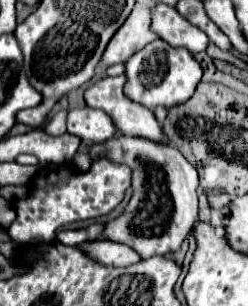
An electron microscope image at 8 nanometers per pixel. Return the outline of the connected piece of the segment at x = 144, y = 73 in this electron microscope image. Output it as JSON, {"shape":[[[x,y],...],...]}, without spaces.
{"shape":[[[154,40],[140,52],[132,54],[128,58],[126,66],[126,84],[124,84],[124,96],[144,108],[174,108],[184,104],[188,98],[192,98],[200,78],[202,78],[202,66],[194,60],[194,56],[186,48],[172,48],[164,40]]]}

